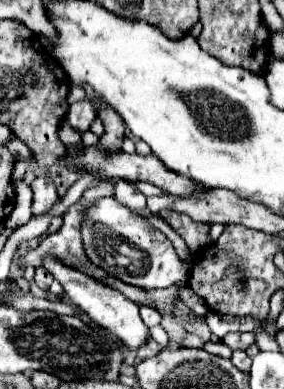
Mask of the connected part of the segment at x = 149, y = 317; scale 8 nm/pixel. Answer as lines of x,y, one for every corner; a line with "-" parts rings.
140,307
140,317
144,319
144,323
146,323
148,327
160,323
160,313
158,313
154,307

